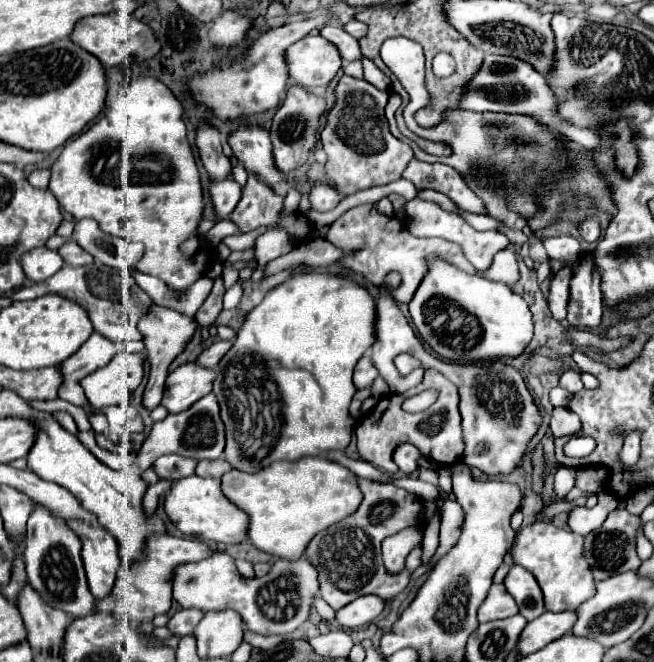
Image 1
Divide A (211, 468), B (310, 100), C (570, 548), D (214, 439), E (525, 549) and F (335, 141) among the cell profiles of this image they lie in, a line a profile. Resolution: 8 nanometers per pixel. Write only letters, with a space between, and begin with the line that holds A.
A
B
C E
D
F

